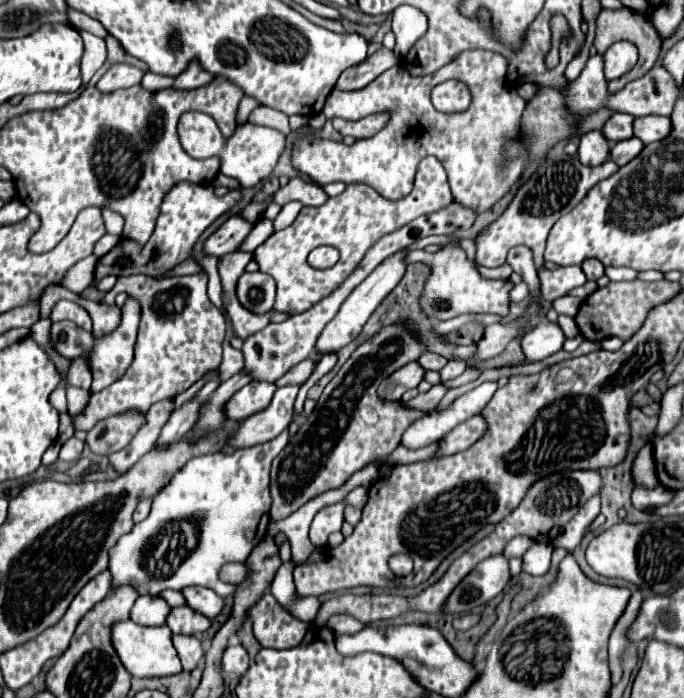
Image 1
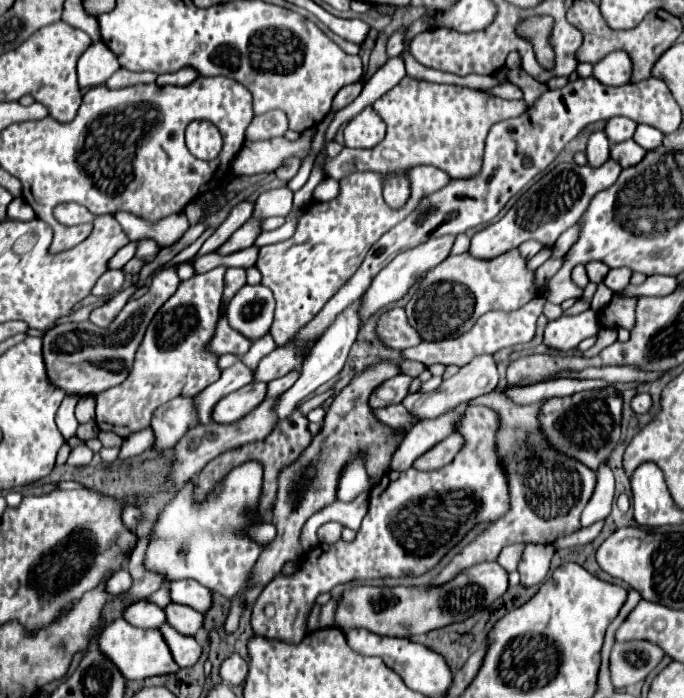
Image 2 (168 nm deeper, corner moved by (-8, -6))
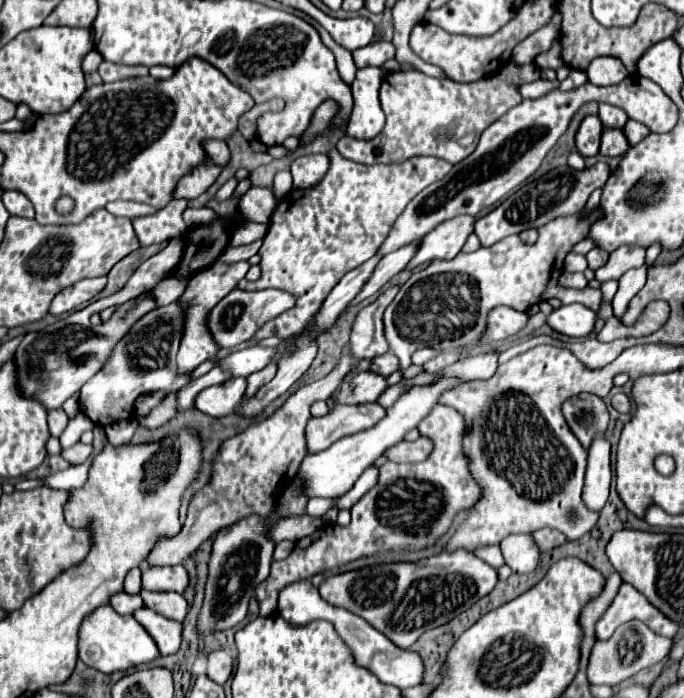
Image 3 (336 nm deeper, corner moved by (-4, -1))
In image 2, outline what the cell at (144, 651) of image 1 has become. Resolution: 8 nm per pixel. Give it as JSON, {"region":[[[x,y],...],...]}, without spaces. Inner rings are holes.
{"region":[[[116,618],[102,628],[98,636],[98,648],[100,652],[104,652],[104,656],[108,656],[108,660],[112,660],[112,664],[116,664],[116,668],[122,672],[126,680],[142,680],[148,676],[178,672],[178,664],[174,662],[162,634],[152,628],[136,628],[128,624],[124,618]]]}

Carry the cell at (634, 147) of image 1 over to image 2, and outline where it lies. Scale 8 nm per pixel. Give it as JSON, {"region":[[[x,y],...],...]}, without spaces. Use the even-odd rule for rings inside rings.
{"region":[[[624,140],[610,148],[610,158],[616,160],[622,168],[636,166],[644,158],[644,154],[646,154],[646,150],[642,146],[638,146],[634,140]]]}

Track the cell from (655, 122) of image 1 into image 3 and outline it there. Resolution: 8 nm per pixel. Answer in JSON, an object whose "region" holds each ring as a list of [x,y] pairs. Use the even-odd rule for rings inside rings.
{"region":[[[628,121],[626,127],[624,127],[624,135],[628,137],[628,143],[630,143],[630,145],[640,143],[648,133],[650,133],[650,129],[648,129],[646,125],[638,123],[638,121]]]}

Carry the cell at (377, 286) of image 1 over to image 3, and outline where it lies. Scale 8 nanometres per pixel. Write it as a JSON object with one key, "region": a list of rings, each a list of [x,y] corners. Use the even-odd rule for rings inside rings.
{"region":[[[460,215],[440,223],[434,231],[430,231],[418,245],[416,253],[408,261],[404,269],[414,269],[422,263],[430,263],[436,259],[452,259],[464,245],[466,237],[474,231],[474,217]]]}

